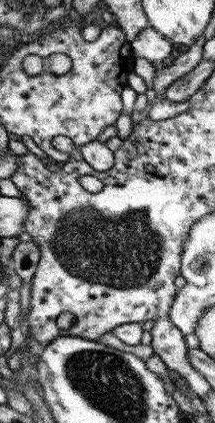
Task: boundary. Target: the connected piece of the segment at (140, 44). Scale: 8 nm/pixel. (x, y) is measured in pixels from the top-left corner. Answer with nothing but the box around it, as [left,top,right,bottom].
[130,26,177,66]

